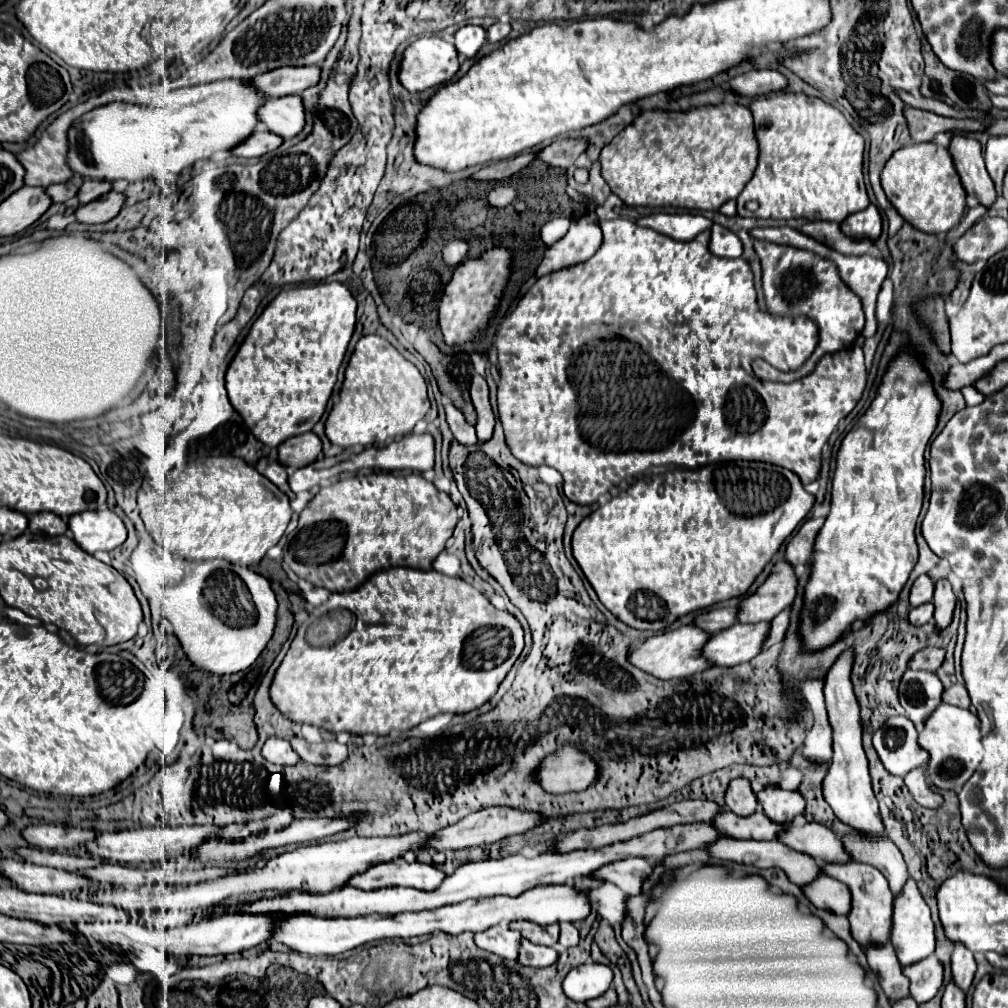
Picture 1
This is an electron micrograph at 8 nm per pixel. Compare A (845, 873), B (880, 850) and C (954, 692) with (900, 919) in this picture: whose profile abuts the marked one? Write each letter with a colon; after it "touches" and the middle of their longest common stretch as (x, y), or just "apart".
A: touches (891, 919)
B: touches (903, 887)
C: apart

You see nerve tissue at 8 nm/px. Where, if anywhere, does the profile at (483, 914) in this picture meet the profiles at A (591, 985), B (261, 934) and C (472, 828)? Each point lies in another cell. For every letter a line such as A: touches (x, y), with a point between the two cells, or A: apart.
A: apart
B: touches (271, 926)
C: apart

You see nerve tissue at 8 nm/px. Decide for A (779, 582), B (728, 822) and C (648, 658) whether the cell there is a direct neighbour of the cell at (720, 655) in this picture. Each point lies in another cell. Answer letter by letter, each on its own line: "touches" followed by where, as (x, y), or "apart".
A: touches (752, 623)
B: apart
C: touches (700, 654)

